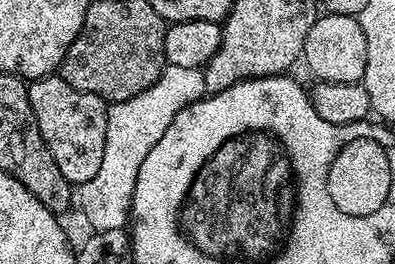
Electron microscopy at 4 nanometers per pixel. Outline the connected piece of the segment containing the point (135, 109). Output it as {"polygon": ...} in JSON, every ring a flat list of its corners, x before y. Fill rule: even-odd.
{"polygon":[[166,66,160,77,143,93,122,103,114,103,107,113,107,145,103,149,103,162,99,173,91,181,80,184,79,203,87,222,94,232,122,229,130,222,133,209,135,181,139,165,151,149,167,133,171,121,183,108,189,107,206,94,205,72,202,69,175,69]]}

